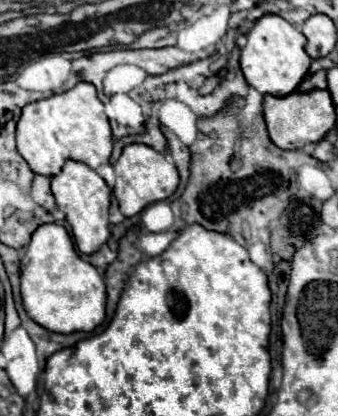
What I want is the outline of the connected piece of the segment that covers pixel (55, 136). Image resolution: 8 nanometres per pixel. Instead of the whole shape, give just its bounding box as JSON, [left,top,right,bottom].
[17,82,115,184]

